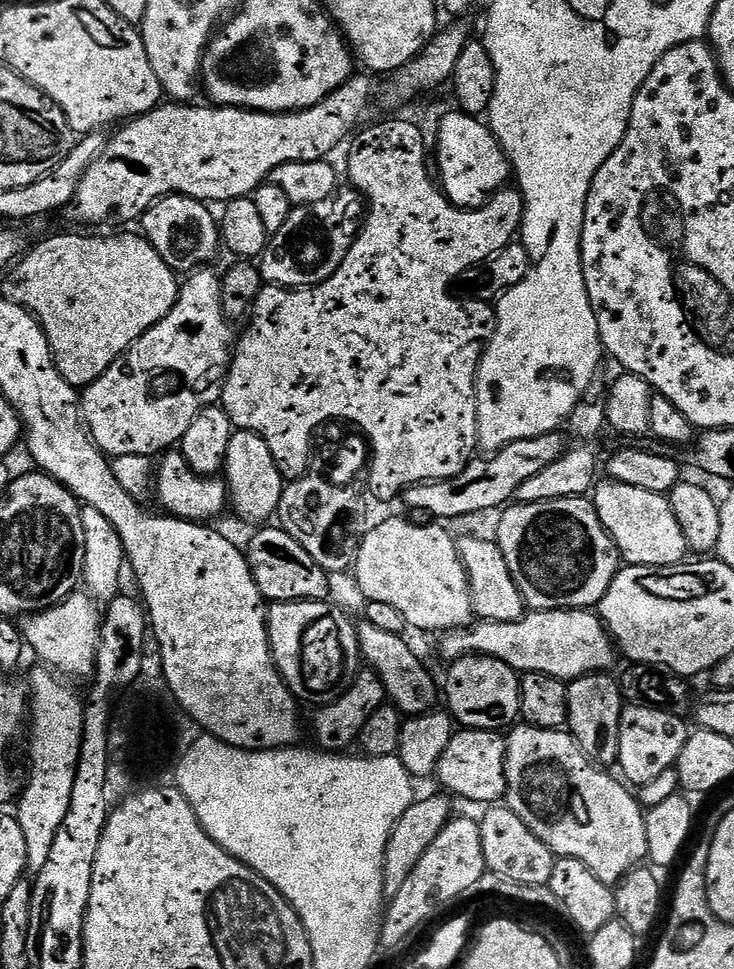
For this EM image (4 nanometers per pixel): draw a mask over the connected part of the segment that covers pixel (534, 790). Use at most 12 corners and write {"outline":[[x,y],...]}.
{"outline":[[516,726],[506,807],[609,886],[645,809],[571,732]]}

